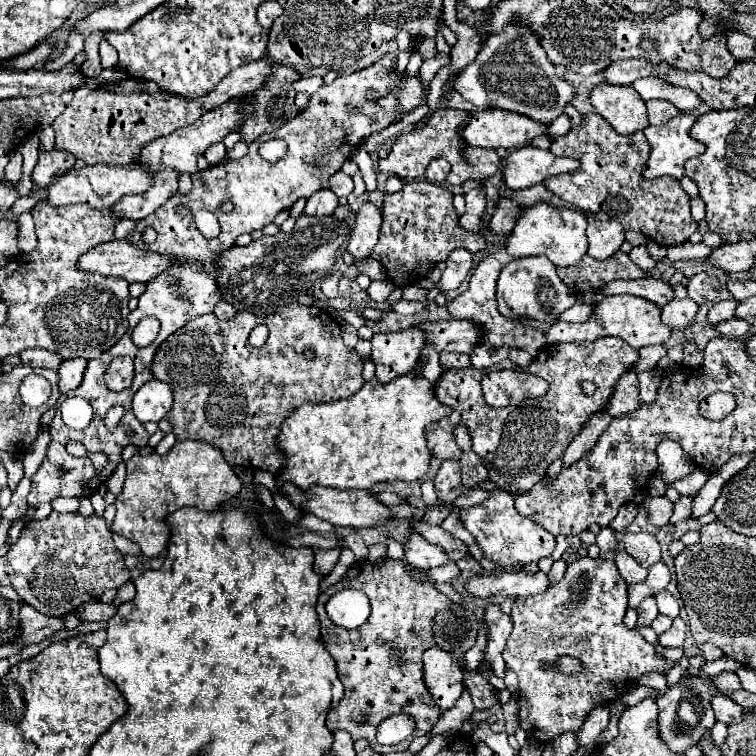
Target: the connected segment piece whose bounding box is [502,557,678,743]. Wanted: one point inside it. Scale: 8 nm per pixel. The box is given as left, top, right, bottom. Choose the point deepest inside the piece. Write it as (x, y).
(581, 615)

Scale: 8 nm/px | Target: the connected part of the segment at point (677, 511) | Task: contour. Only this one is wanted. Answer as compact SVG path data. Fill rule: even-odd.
M680 497L676 503L674 503L674 515L672 517L690 517L690 511L692 511L692 497Z

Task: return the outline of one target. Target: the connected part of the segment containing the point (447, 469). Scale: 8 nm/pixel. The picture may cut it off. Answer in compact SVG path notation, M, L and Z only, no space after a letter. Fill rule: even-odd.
M444 461L438 469L434 485L436 485L438 491L452 491L456 485L460 485L460 465L458 465L458 461Z

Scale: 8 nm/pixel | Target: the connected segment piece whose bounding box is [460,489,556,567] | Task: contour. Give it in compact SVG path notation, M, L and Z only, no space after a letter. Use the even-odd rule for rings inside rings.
M490 489L488 499L474 507L460 509L460 519L464 527L474 535L476 545L482 549L482 555L498 565L512 567L514 563L538 563L540 557L548 557L554 547L554 535L548 533L542 525L534 523L532 519L520 515L516 511L516 493L502 491L502 489Z

